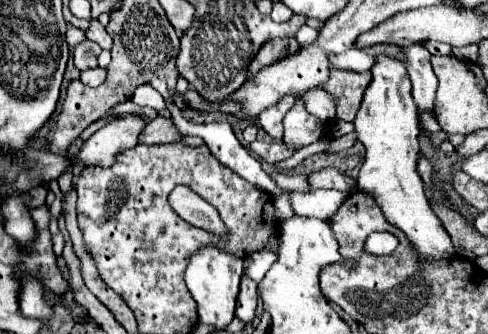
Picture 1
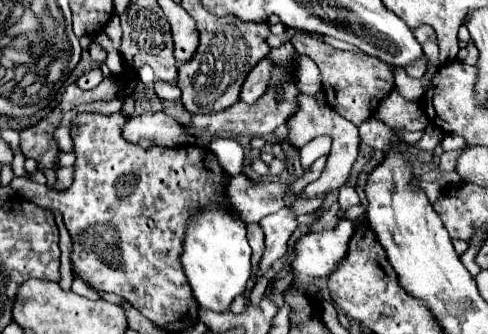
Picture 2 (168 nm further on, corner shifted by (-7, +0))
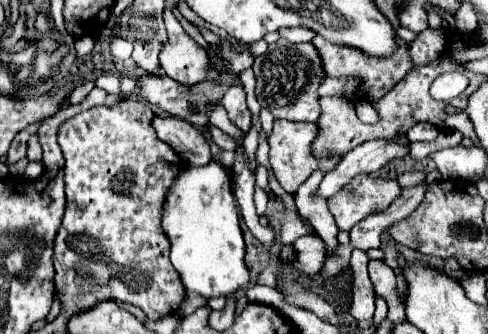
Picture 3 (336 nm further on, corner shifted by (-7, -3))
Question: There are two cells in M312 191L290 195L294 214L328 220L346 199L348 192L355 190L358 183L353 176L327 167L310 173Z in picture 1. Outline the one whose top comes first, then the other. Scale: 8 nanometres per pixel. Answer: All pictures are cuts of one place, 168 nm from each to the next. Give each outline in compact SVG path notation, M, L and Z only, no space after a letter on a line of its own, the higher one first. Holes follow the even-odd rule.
M332 167L310 173L309 183L311 183L312 190L335 189L346 195L348 192L355 190L358 185L356 178L339 172L338 169Z
M315 189L310 193L295 191L291 193L290 201L294 214L328 220L346 196L335 189Z

